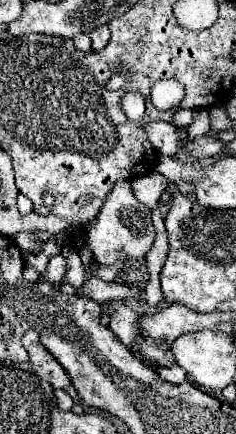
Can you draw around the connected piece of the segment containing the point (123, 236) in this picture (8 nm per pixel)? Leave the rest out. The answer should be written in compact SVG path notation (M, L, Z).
M116 182L112 192L106 196L104 206L100 208L98 216L94 222L90 222L86 226L86 244L94 254L94 260L100 266L112 266L116 262L124 262L124 276L122 282L124 284L138 284L140 288L148 282L148 268L146 268L146 254L152 248L154 242L154 226L150 220L150 210L138 202L130 190L130 182Z

